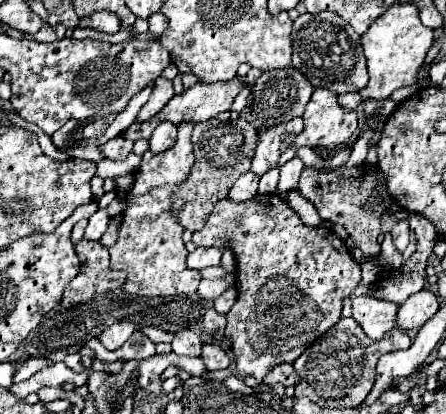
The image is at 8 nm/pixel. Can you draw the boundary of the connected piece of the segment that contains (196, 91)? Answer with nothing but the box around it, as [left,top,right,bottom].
[152,77,242,125]

